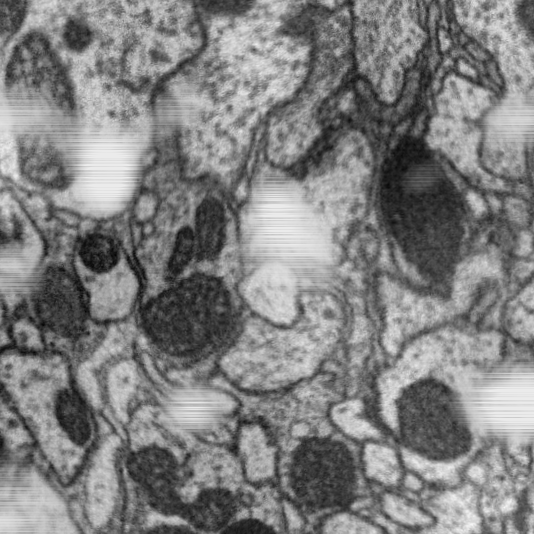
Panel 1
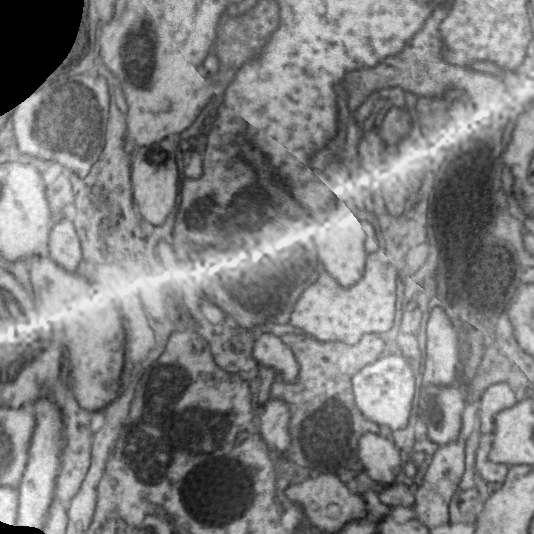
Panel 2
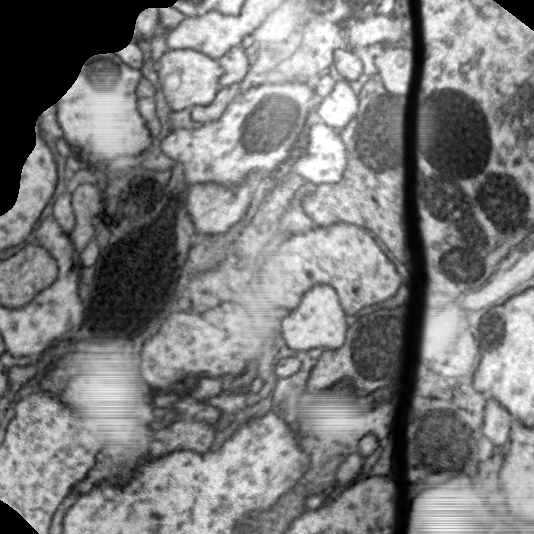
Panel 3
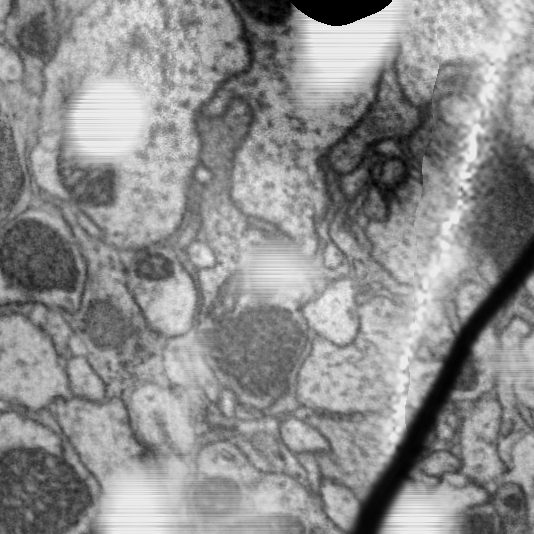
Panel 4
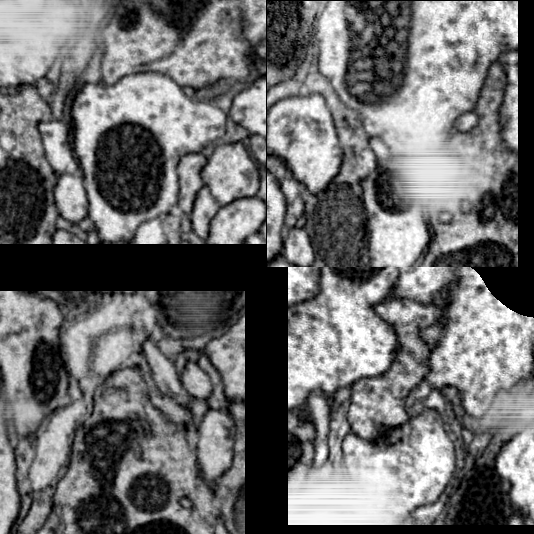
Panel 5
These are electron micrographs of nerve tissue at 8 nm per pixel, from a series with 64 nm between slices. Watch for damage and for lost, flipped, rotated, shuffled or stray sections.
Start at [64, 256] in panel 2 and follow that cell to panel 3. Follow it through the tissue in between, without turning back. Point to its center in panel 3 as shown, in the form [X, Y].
[496, 427]

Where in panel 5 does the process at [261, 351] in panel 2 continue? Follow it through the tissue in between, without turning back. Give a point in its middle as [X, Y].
[194, 379]

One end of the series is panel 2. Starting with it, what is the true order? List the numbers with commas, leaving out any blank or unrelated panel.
2, 4, 3, 1, 5

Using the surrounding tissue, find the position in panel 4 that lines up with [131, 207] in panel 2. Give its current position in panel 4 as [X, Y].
[148, 324]

